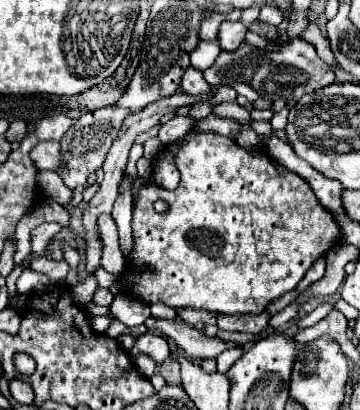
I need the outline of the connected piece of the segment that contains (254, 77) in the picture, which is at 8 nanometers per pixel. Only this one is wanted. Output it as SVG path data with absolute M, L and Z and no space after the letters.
M301 38L289 40L289 44L281 46L275 52L269 52L265 48L255 48L255 46L249 46L247 42L241 42L241 46L237 50L221 52L217 56L215 64L203 72L203 76L211 88L231 86L237 90L237 94L245 96L251 104L257 98L265 98L265 100L273 102L281 96L299 100L303 94L315 92L315 90L335 82L335 74L317 56L315 46Z

